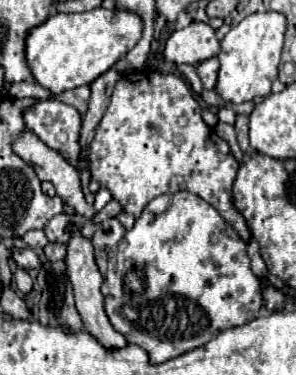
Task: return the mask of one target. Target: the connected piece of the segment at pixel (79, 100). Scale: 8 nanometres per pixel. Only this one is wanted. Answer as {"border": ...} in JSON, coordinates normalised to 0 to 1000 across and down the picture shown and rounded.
{"border":[[[267,229],[267,235],[247,235],[247,240],[226,240],[226,245],[193,251],[186,267],[206,267],[206,272],[220,272],[220,277],[233,277],[233,283],[267,288],[267,304],[287,309],[294,277],[301,277],[301,256],[307,256],[301,229]]]}

